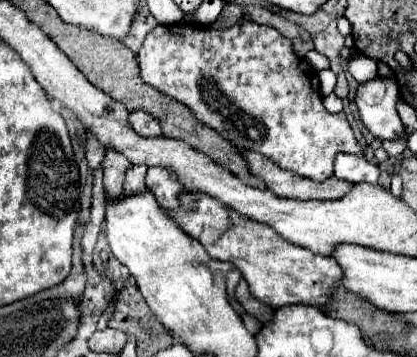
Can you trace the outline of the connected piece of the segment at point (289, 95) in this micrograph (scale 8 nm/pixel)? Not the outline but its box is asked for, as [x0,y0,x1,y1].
[137,19,365,181]

